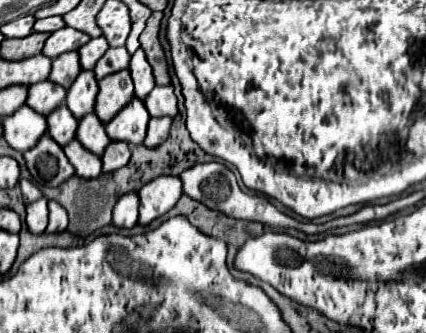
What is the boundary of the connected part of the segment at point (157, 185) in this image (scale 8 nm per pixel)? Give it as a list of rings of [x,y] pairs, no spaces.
[[[157,177],[139,191],[139,225],[149,225],[153,219],[165,215],[183,195],[179,177]]]

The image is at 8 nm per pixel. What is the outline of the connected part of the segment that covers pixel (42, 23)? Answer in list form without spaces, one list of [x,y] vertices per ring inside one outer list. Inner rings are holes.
[[[47,17],[47,19],[37,19],[35,25],[33,25],[33,31],[37,31],[37,33],[41,33],[41,31],[53,33],[53,31],[57,31],[61,27],[65,27],[63,17]]]

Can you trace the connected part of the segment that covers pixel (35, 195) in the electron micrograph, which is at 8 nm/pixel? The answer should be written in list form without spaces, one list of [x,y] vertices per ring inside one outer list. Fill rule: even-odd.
[[[19,179],[19,187],[21,187],[21,193],[23,193],[23,201],[25,201],[25,205],[29,205],[29,203],[33,203],[33,201],[37,201],[37,199],[41,197],[39,187],[33,185],[33,183],[27,181],[27,179]]]

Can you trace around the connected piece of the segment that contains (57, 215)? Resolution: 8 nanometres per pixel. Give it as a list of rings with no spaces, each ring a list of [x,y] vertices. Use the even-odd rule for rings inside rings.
[[[49,201],[49,225],[45,229],[45,233],[59,233],[67,229],[67,211],[57,205],[57,201]]]

